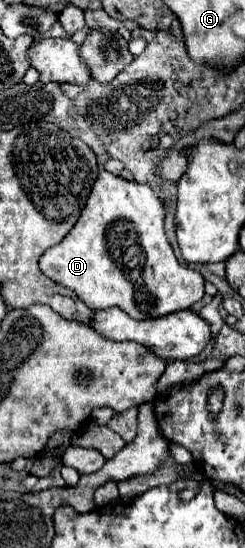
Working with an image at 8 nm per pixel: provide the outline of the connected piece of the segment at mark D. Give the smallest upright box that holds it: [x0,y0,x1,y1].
[39,171,205,319]

